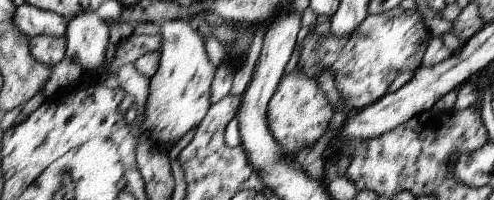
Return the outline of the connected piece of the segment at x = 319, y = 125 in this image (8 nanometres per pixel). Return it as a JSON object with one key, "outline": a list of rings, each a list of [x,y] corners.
{"outline":[[[297,69],[281,79],[268,103],[269,129],[282,151],[292,157],[301,149],[315,145],[317,139],[323,137],[323,133],[329,129],[331,117],[333,117],[333,109],[327,97],[323,95],[323,91],[319,89],[319,85]]]}

